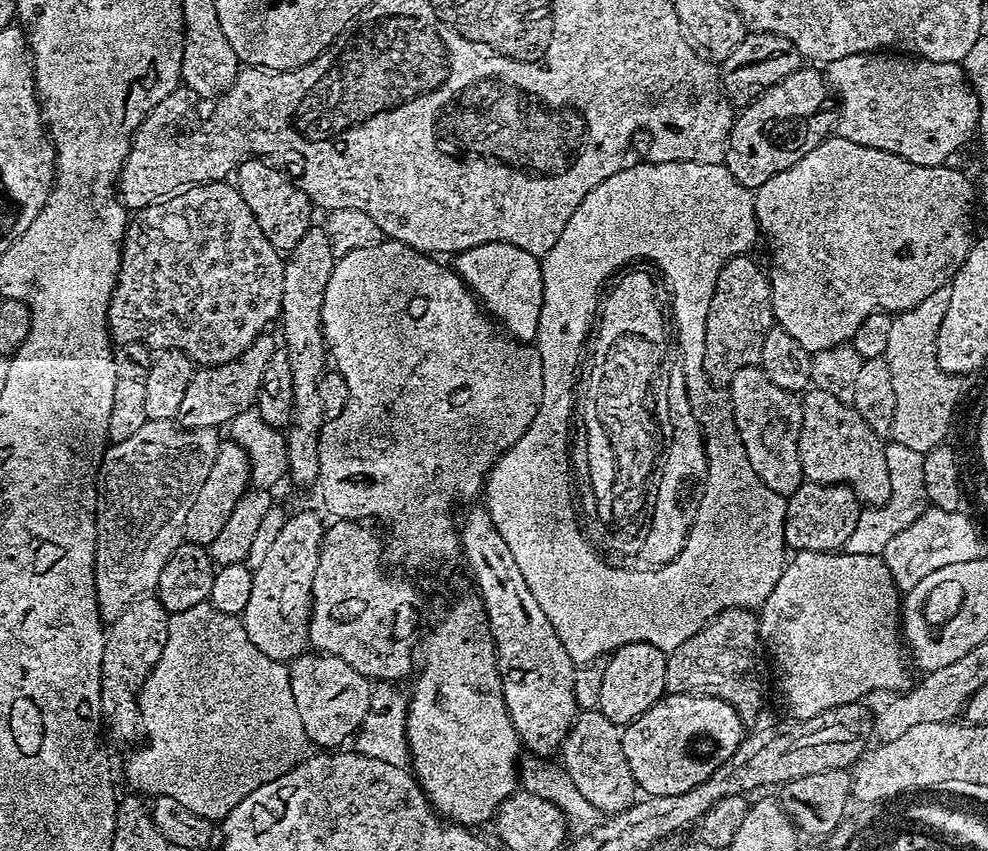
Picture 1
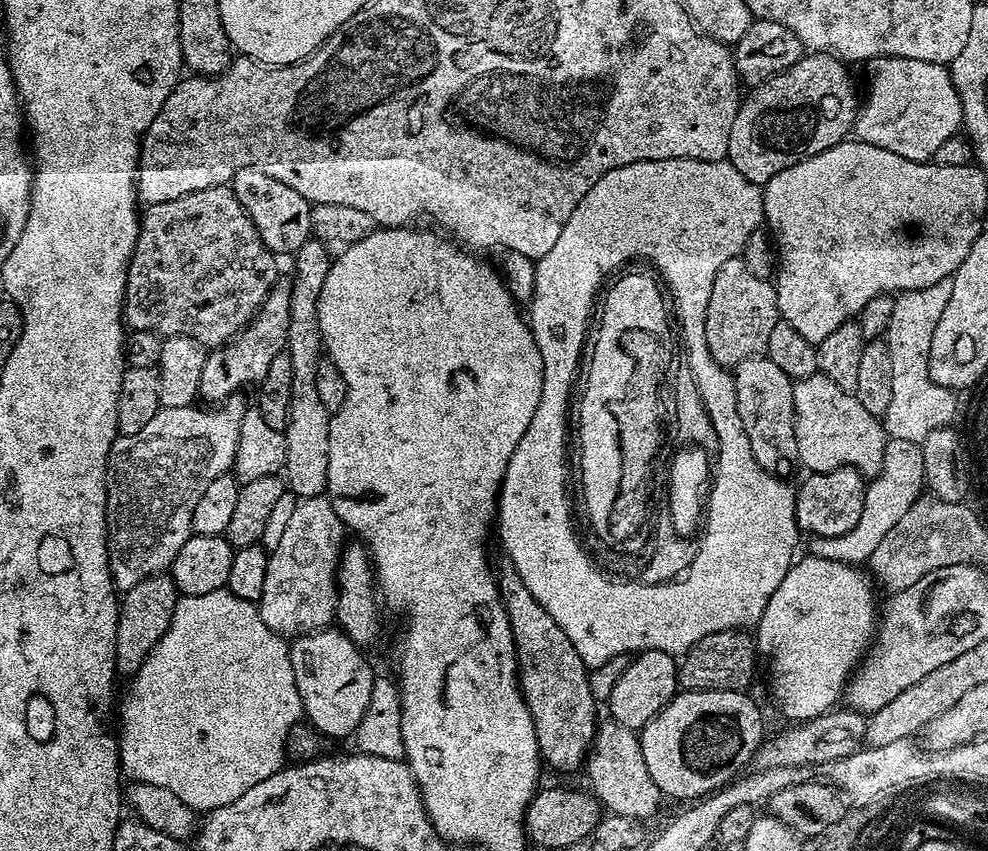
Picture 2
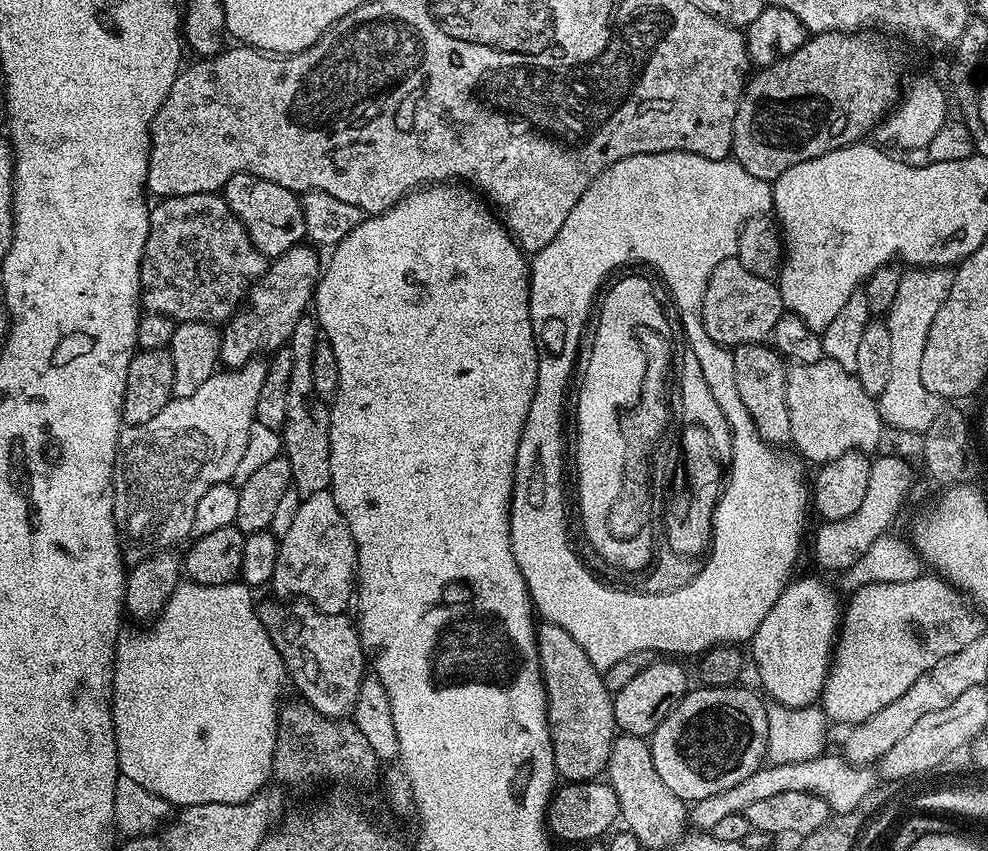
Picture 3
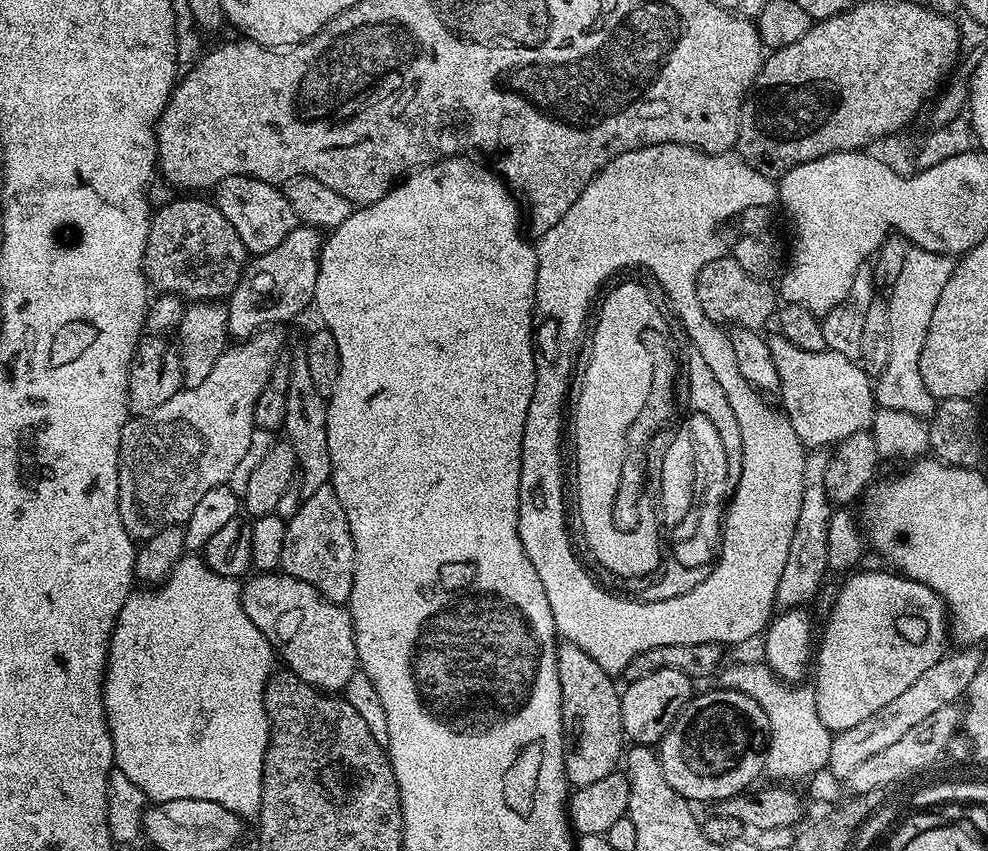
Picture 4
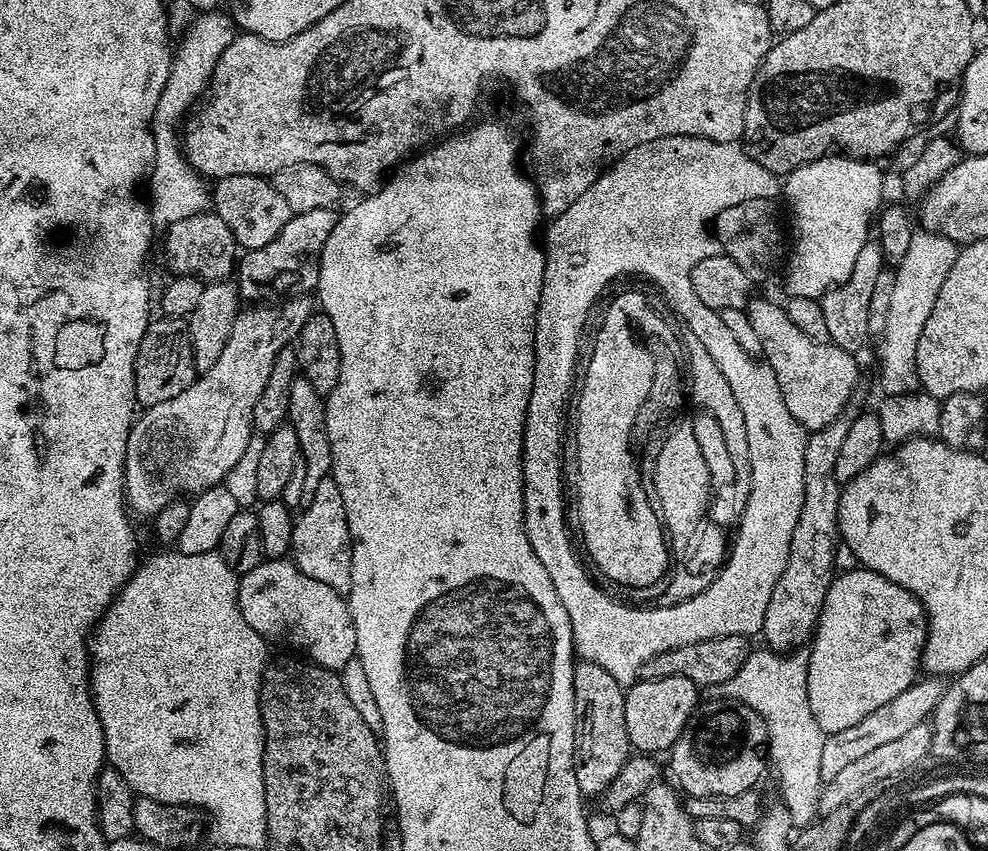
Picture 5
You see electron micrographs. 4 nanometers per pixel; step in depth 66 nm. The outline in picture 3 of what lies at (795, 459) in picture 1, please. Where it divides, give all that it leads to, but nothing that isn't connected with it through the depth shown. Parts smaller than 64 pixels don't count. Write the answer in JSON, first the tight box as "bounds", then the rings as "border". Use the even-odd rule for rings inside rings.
{"bounds":[731,343,791,446],"border":[[[767,343],[742,344],[731,349],[732,361],[734,362],[734,383],[738,385],[738,398],[742,406],[750,414],[758,434],[766,443],[773,446],[788,444],[791,441],[790,414],[786,410],[786,364],[780,353]]]}

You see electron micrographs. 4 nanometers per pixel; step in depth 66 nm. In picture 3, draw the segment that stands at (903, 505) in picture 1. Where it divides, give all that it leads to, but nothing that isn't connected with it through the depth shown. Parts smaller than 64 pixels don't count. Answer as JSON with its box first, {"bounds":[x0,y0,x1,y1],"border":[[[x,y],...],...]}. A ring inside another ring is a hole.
{"bounds":[814,454,914,574],"border":[[[891,454],[877,455],[870,468],[869,485],[862,503],[848,518],[823,521],[814,536],[814,556],[826,570],[838,574],[852,566],[880,535],[887,533],[905,496],[914,484],[911,463]]]}

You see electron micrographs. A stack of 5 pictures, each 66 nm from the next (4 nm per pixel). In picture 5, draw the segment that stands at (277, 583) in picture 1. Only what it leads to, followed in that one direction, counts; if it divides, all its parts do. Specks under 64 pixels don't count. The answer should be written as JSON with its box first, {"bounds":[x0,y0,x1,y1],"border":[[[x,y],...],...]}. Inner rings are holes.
{"bounds":[292,475,352,594],"border":[[[331,475],[318,482],[318,490],[314,490],[314,498],[309,504],[299,509],[292,526],[292,563],[302,570],[302,574],[310,574],[310,578],[318,578],[318,582],[326,582],[334,590],[342,594],[347,593],[350,586],[350,566],[352,565],[352,539],[346,522],[346,505],[342,502],[342,494],[338,491],[338,482],[332,480]]]}

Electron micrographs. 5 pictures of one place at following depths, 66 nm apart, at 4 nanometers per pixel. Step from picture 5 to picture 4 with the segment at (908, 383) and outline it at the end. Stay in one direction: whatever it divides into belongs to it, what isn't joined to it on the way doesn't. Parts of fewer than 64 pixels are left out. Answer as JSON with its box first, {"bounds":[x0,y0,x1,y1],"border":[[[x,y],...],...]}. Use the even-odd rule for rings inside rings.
{"bounds":[874,248,955,418],"border":[[[913,248],[907,255],[898,280],[887,297],[890,310],[890,359],[886,361],[886,370],[882,370],[874,384],[879,407],[921,418],[931,417],[935,412],[938,402],[930,390],[926,390],[926,382],[922,382],[922,346],[926,342],[926,330],[930,330],[930,318],[934,318],[934,306],[938,306],[938,298],[942,298],[942,289],[950,280],[955,265],[955,261],[945,253]]]}

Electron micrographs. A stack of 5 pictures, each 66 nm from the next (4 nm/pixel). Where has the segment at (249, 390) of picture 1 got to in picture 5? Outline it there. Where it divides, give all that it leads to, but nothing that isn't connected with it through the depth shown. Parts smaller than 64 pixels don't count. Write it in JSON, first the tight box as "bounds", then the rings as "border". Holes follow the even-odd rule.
{"bounds":[238,208,337,298],"border":[[[331,208],[295,213],[286,226],[282,226],[282,234],[278,234],[274,242],[245,251],[238,260],[238,287],[241,293],[248,294],[259,284],[265,284],[272,292],[281,292],[284,298],[311,293],[320,273],[320,251],[322,246],[326,246],[326,238],[330,238],[330,230],[334,230],[337,219],[337,213]]]}

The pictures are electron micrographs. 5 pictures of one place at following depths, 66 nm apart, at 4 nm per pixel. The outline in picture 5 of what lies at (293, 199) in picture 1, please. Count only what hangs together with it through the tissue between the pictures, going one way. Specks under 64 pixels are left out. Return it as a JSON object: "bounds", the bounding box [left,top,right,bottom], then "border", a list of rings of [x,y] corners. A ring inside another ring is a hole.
{"bounds":[210,174,294,250],"border":[[[234,174],[215,181],[210,188],[210,204],[216,216],[222,218],[222,222],[226,222],[226,226],[230,226],[230,234],[234,234],[237,245],[244,250],[261,248],[266,246],[266,242],[274,242],[274,238],[278,238],[278,234],[282,234],[282,226],[286,226],[286,222],[294,215],[290,206],[286,206],[286,198],[282,198],[282,194],[278,194],[271,179],[250,174]]]}

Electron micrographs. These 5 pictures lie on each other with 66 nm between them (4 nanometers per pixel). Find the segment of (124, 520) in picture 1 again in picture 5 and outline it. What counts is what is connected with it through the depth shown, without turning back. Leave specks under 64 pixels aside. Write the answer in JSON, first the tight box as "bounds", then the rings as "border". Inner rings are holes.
{"bounds":[124,294,314,518],"border":[[[293,294],[283,303],[281,308],[245,307],[237,312],[230,338],[226,338],[226,346],[218,362],[214,362],[210,370],[199,373],[192,385],[178,394],[178,398],[170,398],[170,402],[158,402],[158,406],[153,408],[144,408],[133,419],[132,429],[126,438],[124,494],[127,507],[135,515],[137,512],[140,516],[154,518],[169,503],[183,497],[183,492],[199,494],[208,488],[215,488],[226,478],[226,474],[230,474],[230,470],[234,470],[235,463],[238,458],[242,458],[254,435],[254,402],[258,402],[270,379],[270,370],[274,370],[274,358],[278,358],[280,351],[295,341],[304,323],[314,315],[314,300],[311,295]]]}

